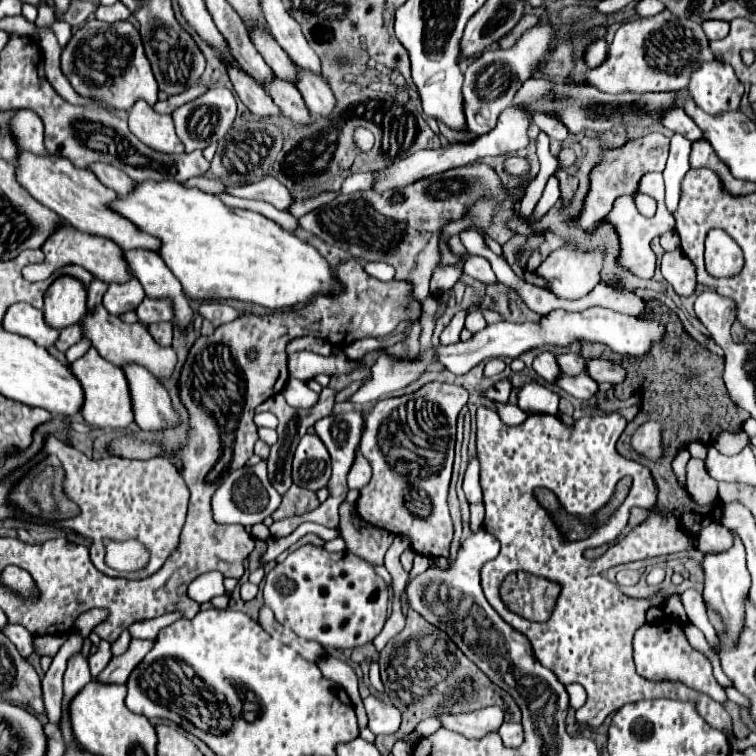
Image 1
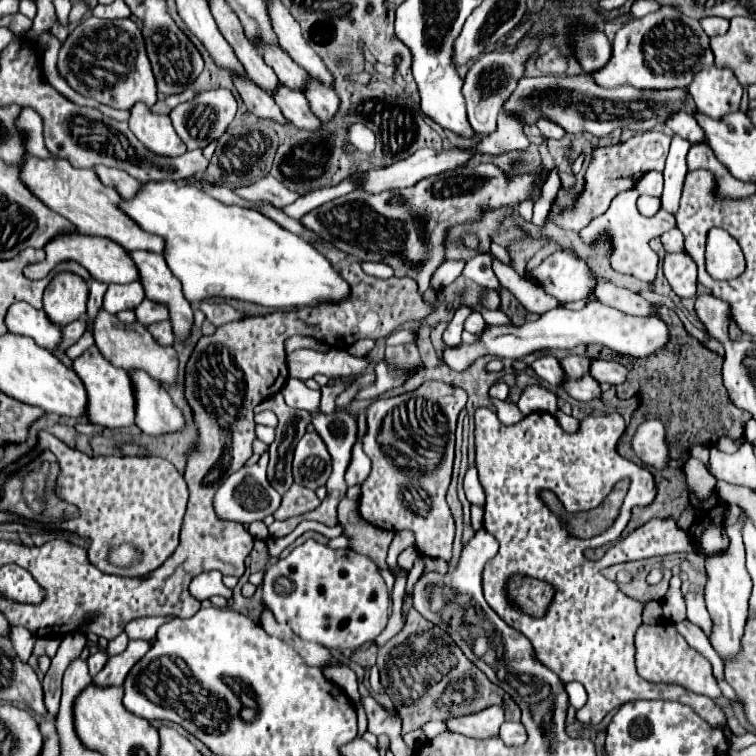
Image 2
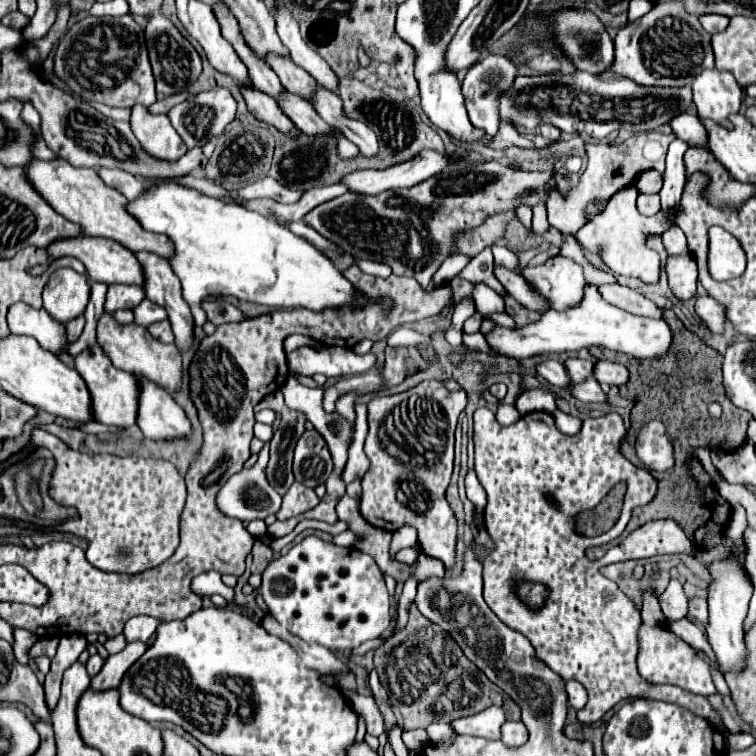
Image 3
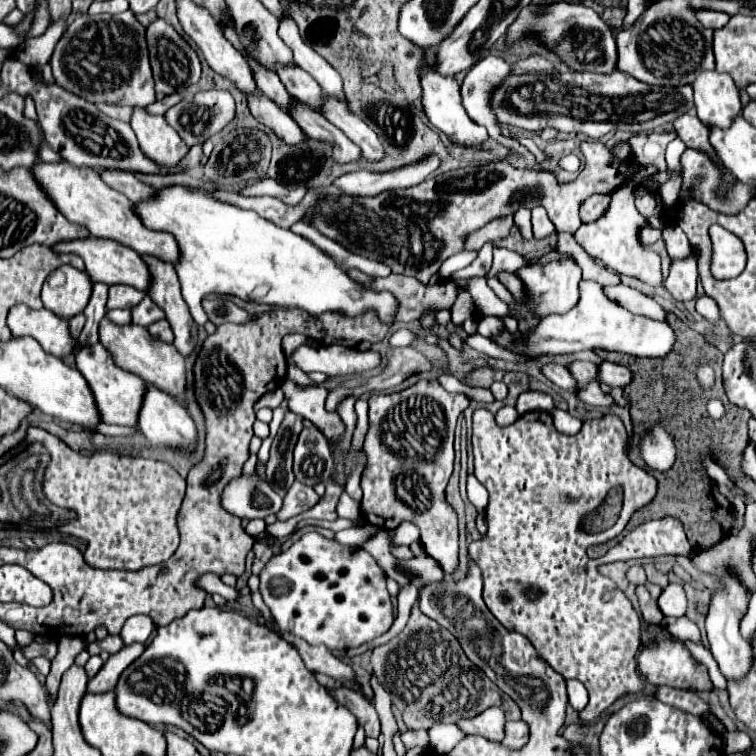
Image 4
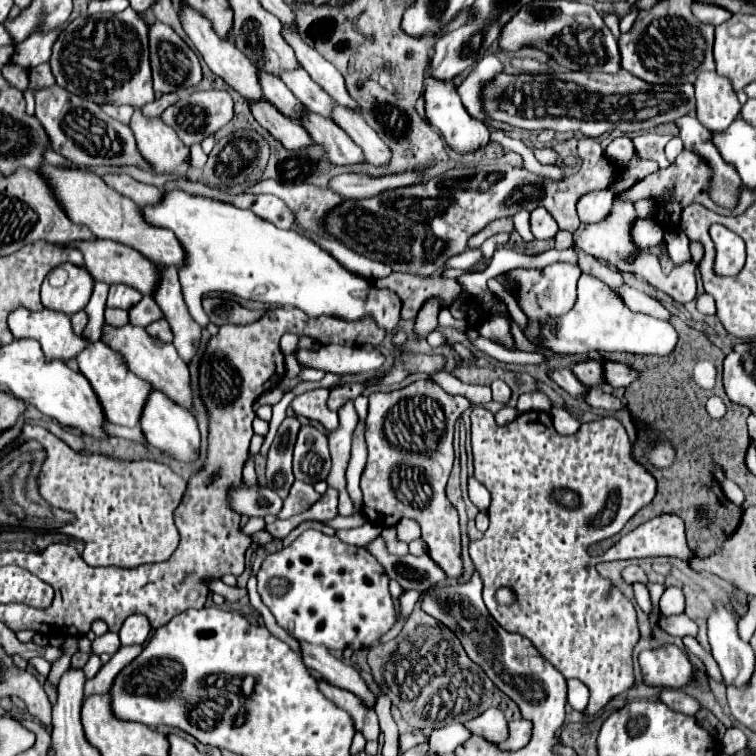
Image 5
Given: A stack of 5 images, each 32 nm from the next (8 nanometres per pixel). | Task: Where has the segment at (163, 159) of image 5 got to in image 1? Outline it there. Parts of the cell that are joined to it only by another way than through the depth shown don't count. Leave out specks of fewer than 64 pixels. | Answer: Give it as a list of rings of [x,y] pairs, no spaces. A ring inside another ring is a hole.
[[[138,100],[128,110],[128,126],[130,132],[144,142],[146,146],[166,152],[166,154],[182,154],[184,146],[174,132],[174,122],[170,114],[158,114],[152,106]]]

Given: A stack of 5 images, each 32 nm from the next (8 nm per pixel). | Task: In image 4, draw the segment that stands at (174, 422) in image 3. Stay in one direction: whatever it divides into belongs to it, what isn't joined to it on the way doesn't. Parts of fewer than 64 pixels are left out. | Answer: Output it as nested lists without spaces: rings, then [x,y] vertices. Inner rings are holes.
[[[154,384],[146,386],[146,394],[142,398],[142,408],[138,416],[138,428],[146,436],[150,444],[166,444],[182,450],[190,450],[196,442],[196,426],[190,418],[190,414],[164,390],[158,390]]]

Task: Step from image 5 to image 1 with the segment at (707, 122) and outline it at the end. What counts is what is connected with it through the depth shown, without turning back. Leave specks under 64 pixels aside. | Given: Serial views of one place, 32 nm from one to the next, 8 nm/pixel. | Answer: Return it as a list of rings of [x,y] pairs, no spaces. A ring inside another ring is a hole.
[[[712,60],[694,70],[688,92],[704,112],[718,114],[724,110],[738,110],[744,84],[736,78],[728,62]]]

